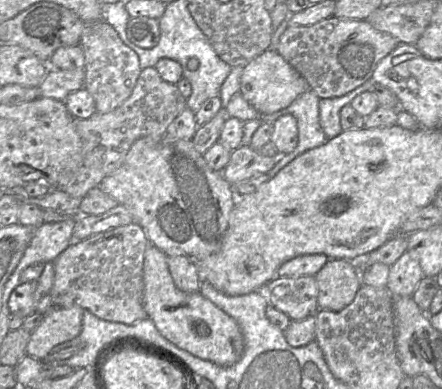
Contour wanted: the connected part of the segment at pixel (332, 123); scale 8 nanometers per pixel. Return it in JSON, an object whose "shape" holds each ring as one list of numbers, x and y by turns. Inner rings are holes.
{"shape":[[371,78,353,91,334,98,321,98,319,100,320,125,328,140,338,136,342,131,340,123,341,109,352,102,352,100,365,91,370,91,376,82]]}

